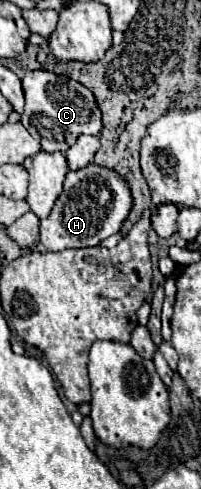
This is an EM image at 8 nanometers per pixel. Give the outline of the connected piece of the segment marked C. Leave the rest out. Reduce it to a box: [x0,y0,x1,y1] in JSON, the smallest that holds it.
[21,71,101,153]

